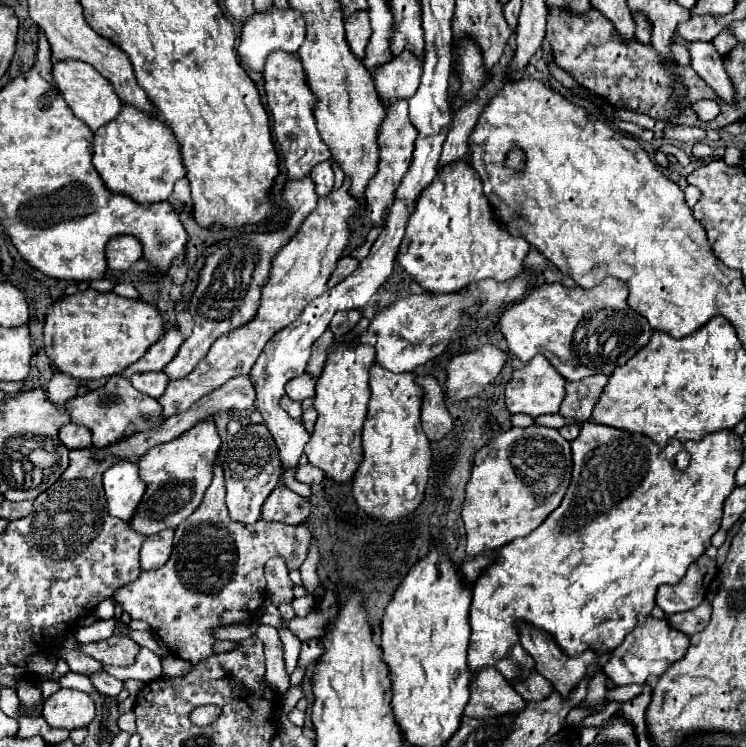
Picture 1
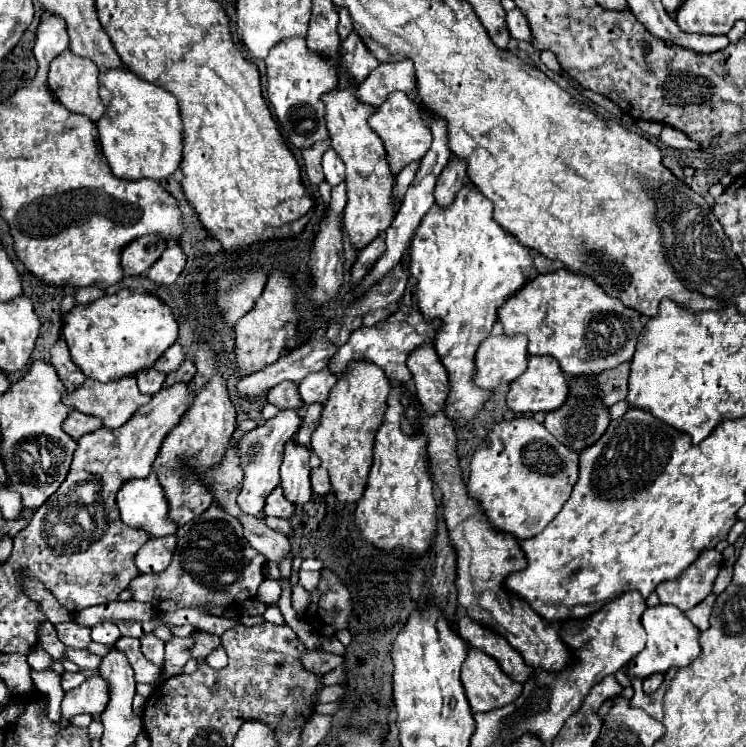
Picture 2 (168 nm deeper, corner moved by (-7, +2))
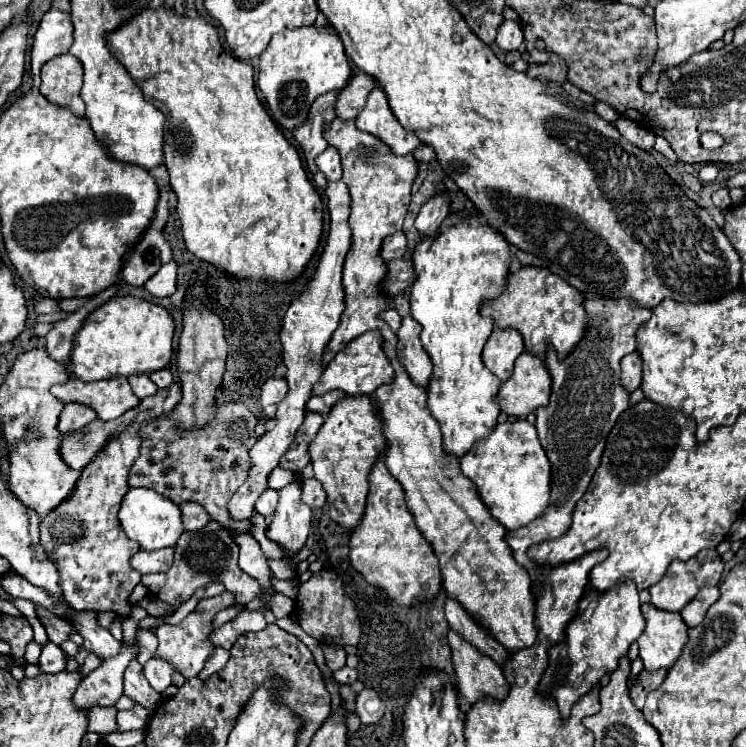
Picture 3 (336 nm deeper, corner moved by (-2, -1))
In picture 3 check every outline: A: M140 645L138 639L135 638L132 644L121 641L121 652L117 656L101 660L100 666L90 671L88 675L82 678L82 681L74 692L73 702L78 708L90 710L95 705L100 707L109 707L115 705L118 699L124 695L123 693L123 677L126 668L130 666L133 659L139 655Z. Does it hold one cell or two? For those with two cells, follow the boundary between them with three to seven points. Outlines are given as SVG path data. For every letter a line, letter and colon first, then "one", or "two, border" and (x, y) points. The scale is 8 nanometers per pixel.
A: one

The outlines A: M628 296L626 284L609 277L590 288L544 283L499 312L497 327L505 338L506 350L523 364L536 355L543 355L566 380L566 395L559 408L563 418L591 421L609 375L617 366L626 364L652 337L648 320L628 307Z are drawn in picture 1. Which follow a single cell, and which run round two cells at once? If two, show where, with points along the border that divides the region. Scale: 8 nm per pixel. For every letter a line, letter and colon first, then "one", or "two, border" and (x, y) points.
A: two, border (608, 375), (604, 372), (597, 372), (578, 381), (566, 381)

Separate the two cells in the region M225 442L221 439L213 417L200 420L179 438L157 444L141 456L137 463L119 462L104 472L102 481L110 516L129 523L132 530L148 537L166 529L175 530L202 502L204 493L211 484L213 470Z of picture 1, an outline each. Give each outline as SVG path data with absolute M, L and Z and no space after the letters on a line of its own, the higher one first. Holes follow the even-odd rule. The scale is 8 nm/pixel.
M210 417L200 420L179 438L157 444L145 452L137 464L140 477L147 487L139 508L129 522L130 528L146 537L166 529L175 530L200 506L224 444L213 417Z
M119 462L104 472L102 481L110 516L131 522L147 487L140 477L138 464Z

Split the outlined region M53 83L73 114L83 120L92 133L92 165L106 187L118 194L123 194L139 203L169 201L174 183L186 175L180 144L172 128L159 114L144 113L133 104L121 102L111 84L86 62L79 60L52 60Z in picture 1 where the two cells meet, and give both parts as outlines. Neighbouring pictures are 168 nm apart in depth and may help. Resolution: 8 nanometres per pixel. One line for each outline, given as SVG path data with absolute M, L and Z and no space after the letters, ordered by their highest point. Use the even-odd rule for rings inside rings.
M52 60L52 76L53 83L57 87L60 95L64 97L64 101L70 107L73 114L83 120L84 123L90 128L93 134L104 124L108 124L117 116L122 109L123 102L116 94L111 84L106 81L102 74L98 73L86 62L79 60Z
M123 103L111 122L92 134L92 165L106 187L139 203L169 201L174 183L186 175L180 144L172 128L159 114L144 113Z

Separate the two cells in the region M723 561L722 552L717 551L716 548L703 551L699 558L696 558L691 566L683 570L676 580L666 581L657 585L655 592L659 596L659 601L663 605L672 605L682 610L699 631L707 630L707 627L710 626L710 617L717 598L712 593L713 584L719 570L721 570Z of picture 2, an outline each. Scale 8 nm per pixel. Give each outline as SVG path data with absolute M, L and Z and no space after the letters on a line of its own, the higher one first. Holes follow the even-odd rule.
M716 548L705 550L673 581L658 584L655 592L663 605L672 605L682 612L692 610L712 593L713 584L724 561Z
M711 593L703 602L695 606L695 608L684 612L685 616L689 618L689 621L691 621L699 631L707 630L707 627L710 626L710 617L715 606L716 598L717 596Z

